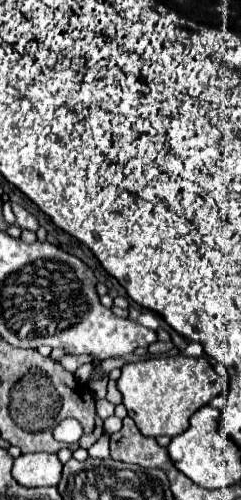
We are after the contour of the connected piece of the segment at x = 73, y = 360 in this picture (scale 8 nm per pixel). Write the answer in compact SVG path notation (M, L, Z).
M65 355L59 363L61 363L67 371L75 373L75 369L77 369L79 365L83 365L83 363L91 363L91 361L93 361L93 357L89 357L89 355Z

